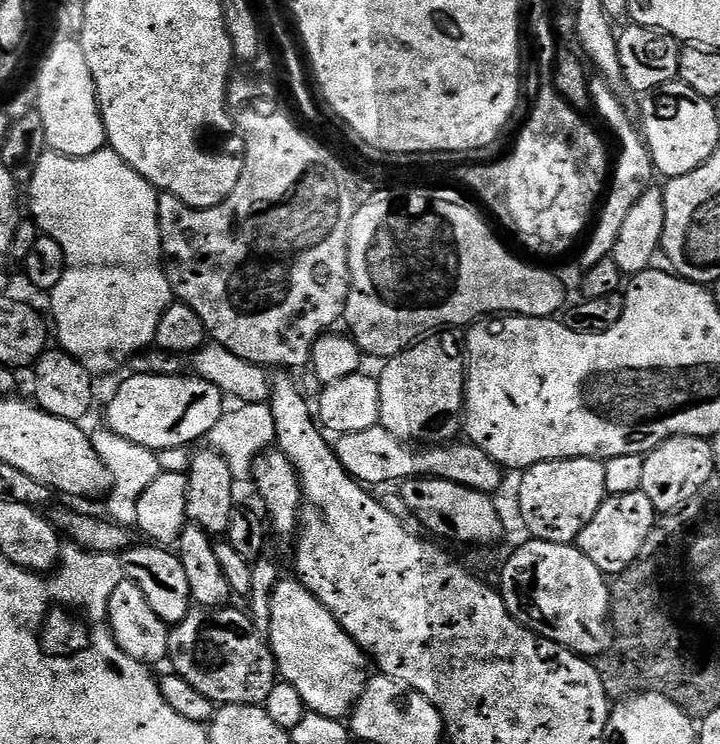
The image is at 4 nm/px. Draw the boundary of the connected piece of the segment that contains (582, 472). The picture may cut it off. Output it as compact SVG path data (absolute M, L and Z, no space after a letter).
M574 456L570 460L542 462L527 469L521 476L524 477L519 478L518 485L521 510L526 518L526 524L532 531L533 537L542 538L546 542L555 544L575 545L578 534L582 534L586 522L590 522L590 518L594 518L594 514L598 514L598 506L602 506L604 497L608 495L604 461L592 460L588 456Z

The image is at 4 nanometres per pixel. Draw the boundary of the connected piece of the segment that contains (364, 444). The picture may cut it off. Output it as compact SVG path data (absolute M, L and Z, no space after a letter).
M379 426L370 430L358 430L358 434L336 436L334 451L344 469L365 486L384 484L387 480L403 482L411 480L414 476L422 476L434 480L458 482L458 486L463 488L473 488L479 492L493 494L506 480L505 469L478 446L467 442L445 442L413 447L411 443L394 438L394 434Z

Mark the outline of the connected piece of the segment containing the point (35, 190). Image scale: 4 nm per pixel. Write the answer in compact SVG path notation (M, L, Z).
M105 146L100 152L82 158L63 156L61 152L51 150L45 151L33 170L32 178L26 185L26 191L28 191L28 204L32 207L31 219L35 220L37 229L43 235L54 238L54 242L58 242L58 246L62 246L66 258L66 270L62 274L62 282L58 282L58 286L54 286L50 293L52 297L50 320L51 318L53 320L51 323L54 325L55 339L56 336L60 339L59 347L63 351L69 352L87 372L93 374L112 372L119 364L127 365L133 356L143 353L155 341L158 322L162 322L162 314L174 300L165 265L163 263L160 265L160 260L162 261L160 227L158 226L160 196L157 189L153 188L150 182L146 182L146 178L142 178L142 174L134 171L117 152Z

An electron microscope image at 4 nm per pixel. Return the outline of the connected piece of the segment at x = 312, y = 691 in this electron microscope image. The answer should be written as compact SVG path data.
M281 579L272 595L270 647L279 675L298 694L309 712L344 720L370 679L370 660L346 630L299 579Z

